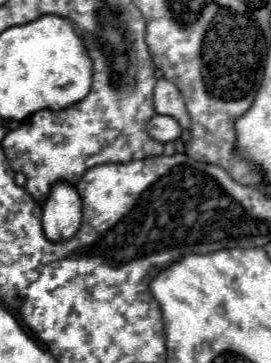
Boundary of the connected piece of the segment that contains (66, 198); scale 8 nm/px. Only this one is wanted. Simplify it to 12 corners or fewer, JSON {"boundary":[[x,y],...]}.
{"boundary":[[55,184],[43,206],[47,240],[69,240],[81,228],[81,198]]}

